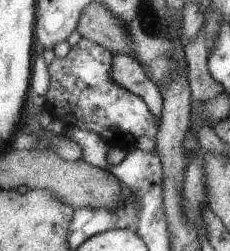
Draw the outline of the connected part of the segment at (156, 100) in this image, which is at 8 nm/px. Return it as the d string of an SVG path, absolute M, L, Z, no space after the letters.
M120 53L114 56L113 54L113 58L114 62L110 70L112 80L128 92L143 98L146 106L160 122L163 98L159 86L156 86L143 66L132 55Z

